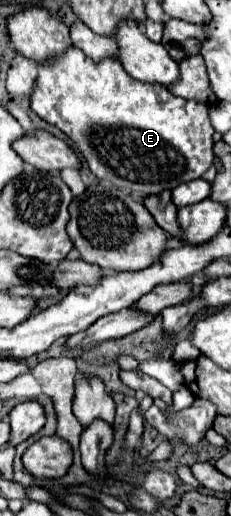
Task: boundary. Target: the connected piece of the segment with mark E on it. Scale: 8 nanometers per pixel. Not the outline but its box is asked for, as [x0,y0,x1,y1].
[30,46,214,194]

